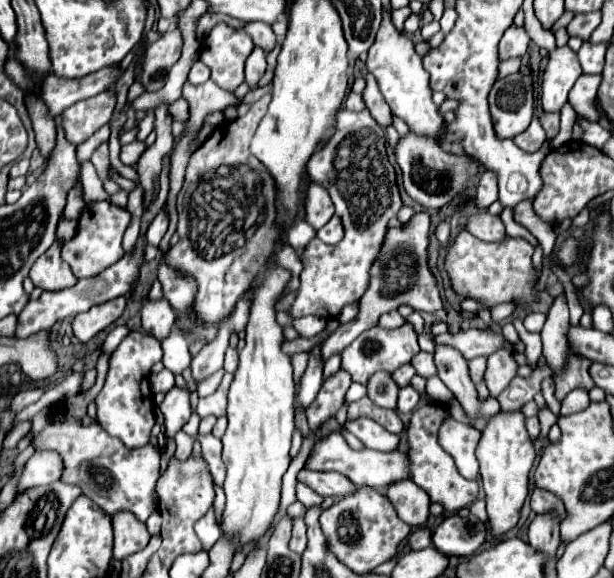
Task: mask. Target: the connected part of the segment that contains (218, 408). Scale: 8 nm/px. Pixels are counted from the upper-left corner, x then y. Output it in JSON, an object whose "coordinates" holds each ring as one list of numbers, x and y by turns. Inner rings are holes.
{"coordinates":[[226,373,220,387,214,391,214,395,198,401,198,415,200,417,206,417,206,415,222,417,222,415,226,415,226,395,228,395,230,383,232,383,232,373]]}

